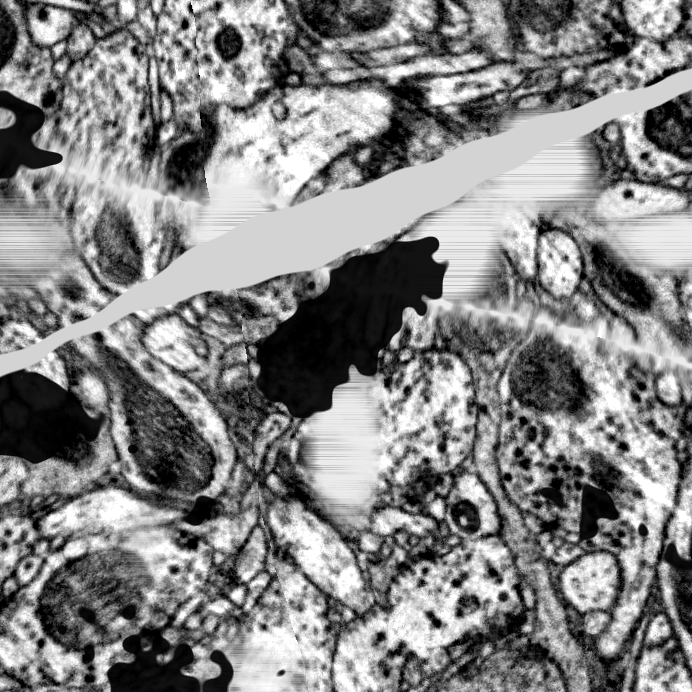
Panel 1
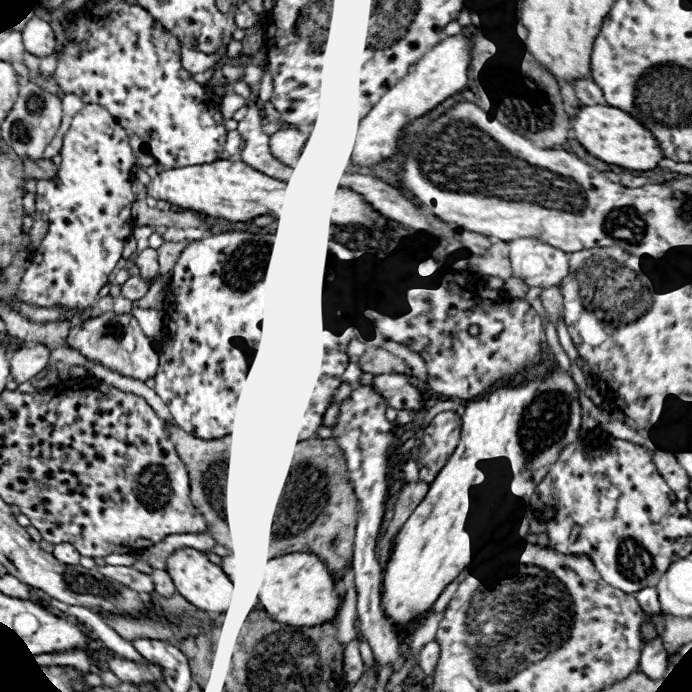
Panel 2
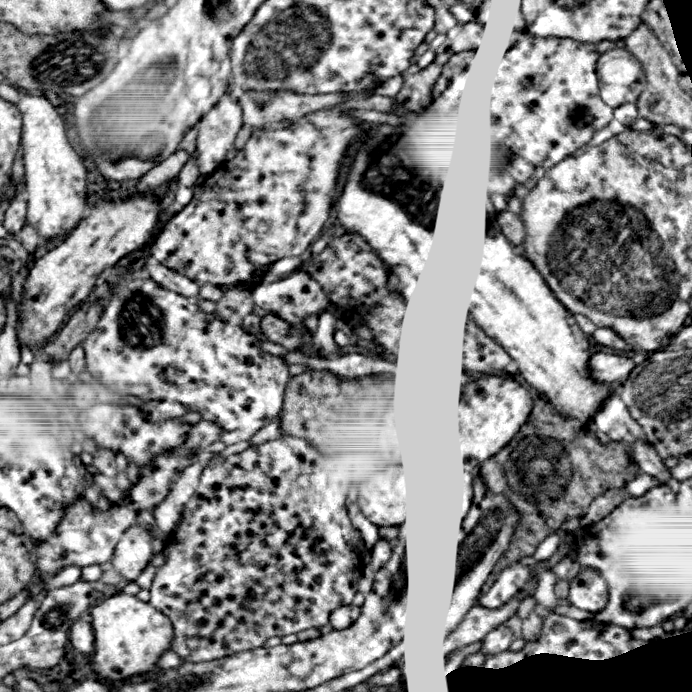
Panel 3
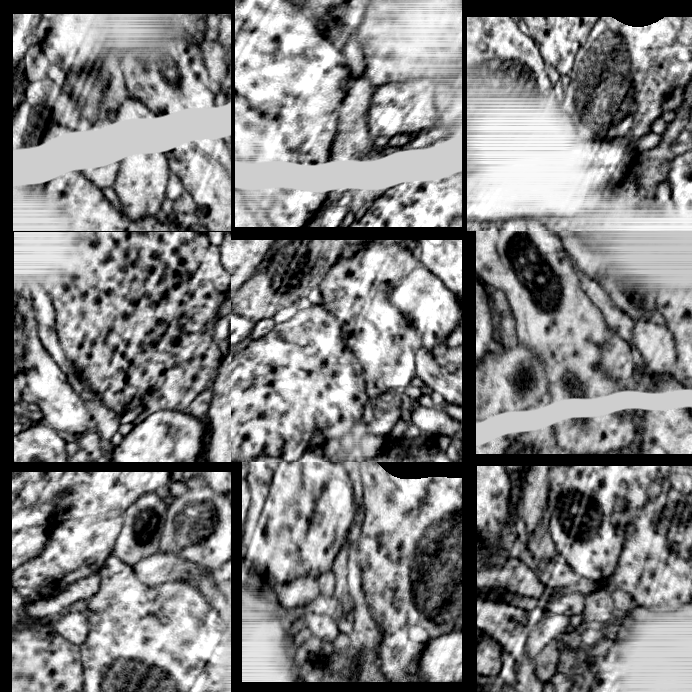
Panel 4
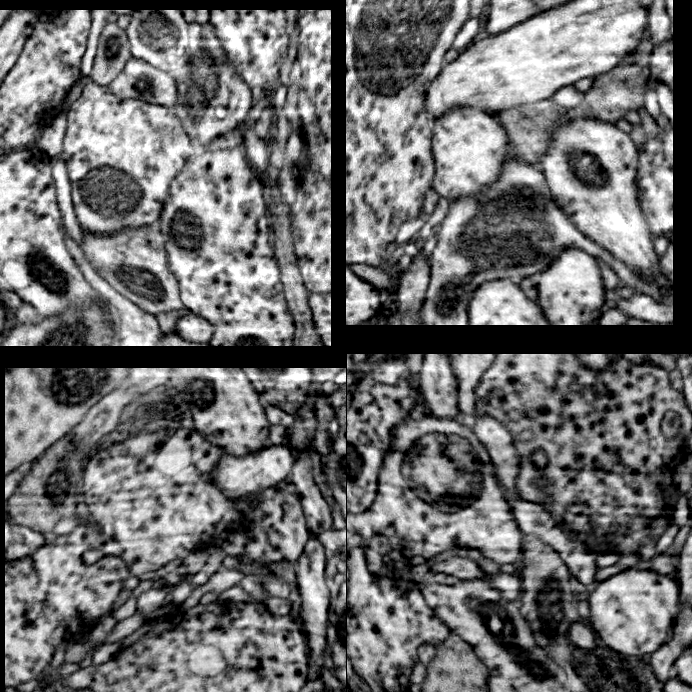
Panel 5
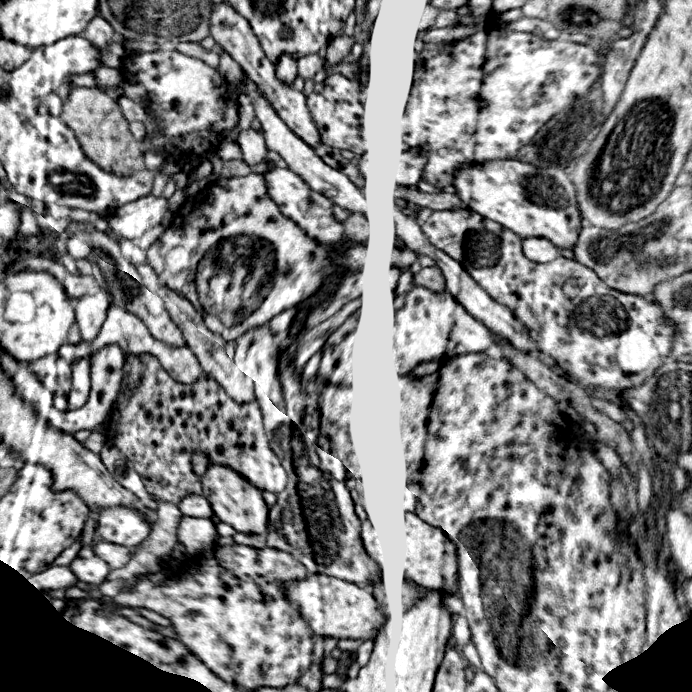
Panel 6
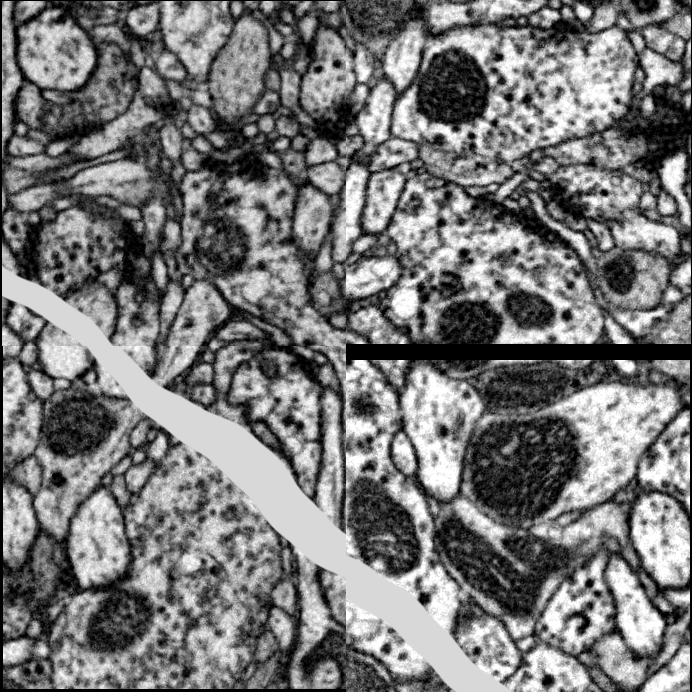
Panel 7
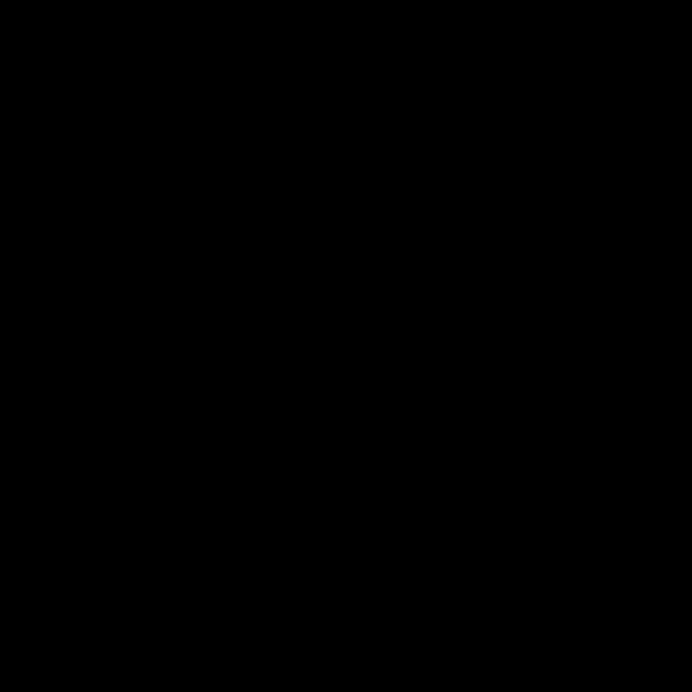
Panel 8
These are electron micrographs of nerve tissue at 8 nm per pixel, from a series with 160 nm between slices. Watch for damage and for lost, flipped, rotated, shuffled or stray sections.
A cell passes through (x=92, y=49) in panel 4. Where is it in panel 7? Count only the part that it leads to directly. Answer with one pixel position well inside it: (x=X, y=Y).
(x=99, y=550)

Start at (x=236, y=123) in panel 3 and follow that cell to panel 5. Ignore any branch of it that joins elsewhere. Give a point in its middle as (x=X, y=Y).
(x=195, y=329)

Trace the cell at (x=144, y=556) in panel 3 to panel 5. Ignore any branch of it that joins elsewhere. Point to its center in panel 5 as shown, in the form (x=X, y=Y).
(x=433, y=494)

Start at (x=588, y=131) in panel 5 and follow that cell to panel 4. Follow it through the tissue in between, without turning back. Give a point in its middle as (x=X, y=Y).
(x=171, y=80)

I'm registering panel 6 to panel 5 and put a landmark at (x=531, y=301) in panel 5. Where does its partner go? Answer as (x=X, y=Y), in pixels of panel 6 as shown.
(x=254, y=491)

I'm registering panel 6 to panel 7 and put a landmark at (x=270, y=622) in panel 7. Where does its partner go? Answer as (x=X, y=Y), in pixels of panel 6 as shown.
(x=599, y=434)

